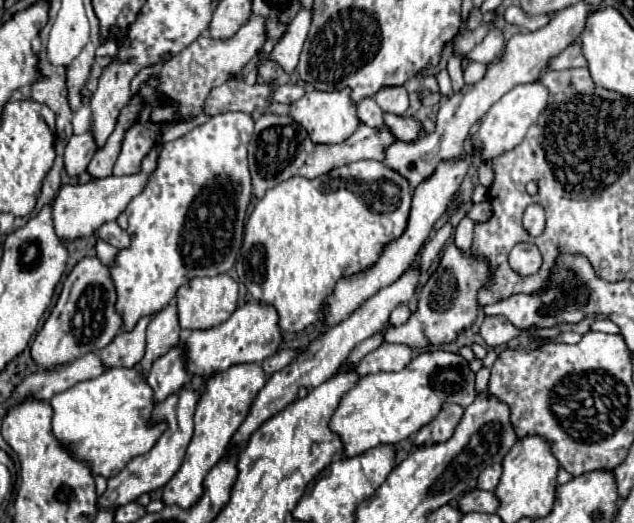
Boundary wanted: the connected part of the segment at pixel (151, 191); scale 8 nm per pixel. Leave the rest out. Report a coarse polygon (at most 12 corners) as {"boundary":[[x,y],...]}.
{"boundary":[[254,118],[160,144],[110,264],[122,330],[224,274]]}

